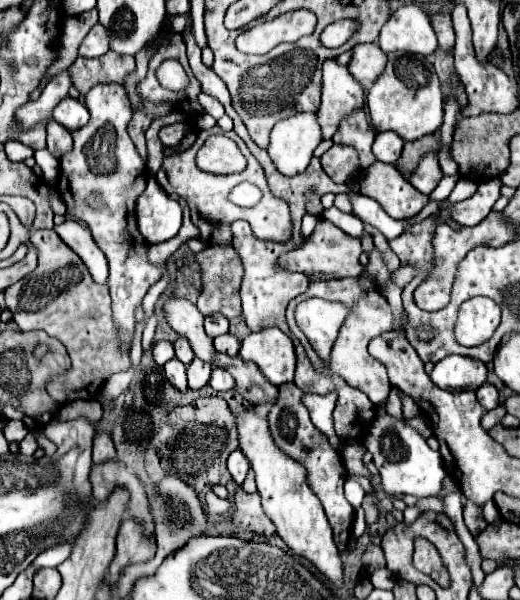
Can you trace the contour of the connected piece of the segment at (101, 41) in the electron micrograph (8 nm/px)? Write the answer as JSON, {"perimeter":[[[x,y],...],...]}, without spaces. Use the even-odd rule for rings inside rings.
{"perimeter":[[[92,26],[92,30],[82,40],[78,52],[80,56],[102,56],[108,50],[108,34],[102,26]]]}

